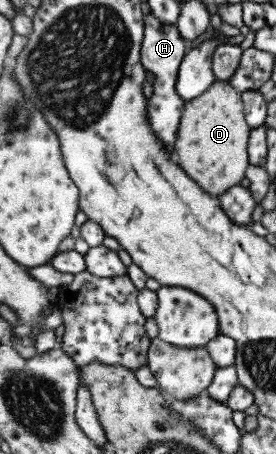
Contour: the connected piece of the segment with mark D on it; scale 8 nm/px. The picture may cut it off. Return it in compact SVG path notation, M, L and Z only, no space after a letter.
M218 80L203 95L186 102L175 151L181 165L189 169L189 175L201 188L221 197L245 179L251 166L248 152L251 137L252 127L246 120L242 94L230 82Z

